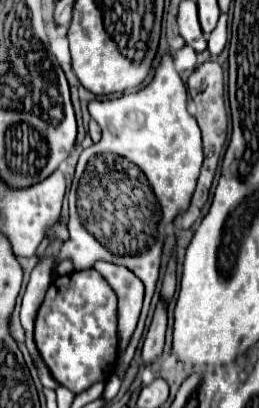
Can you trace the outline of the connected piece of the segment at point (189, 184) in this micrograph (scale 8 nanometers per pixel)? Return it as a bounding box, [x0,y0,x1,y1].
[58,56,202,378]

